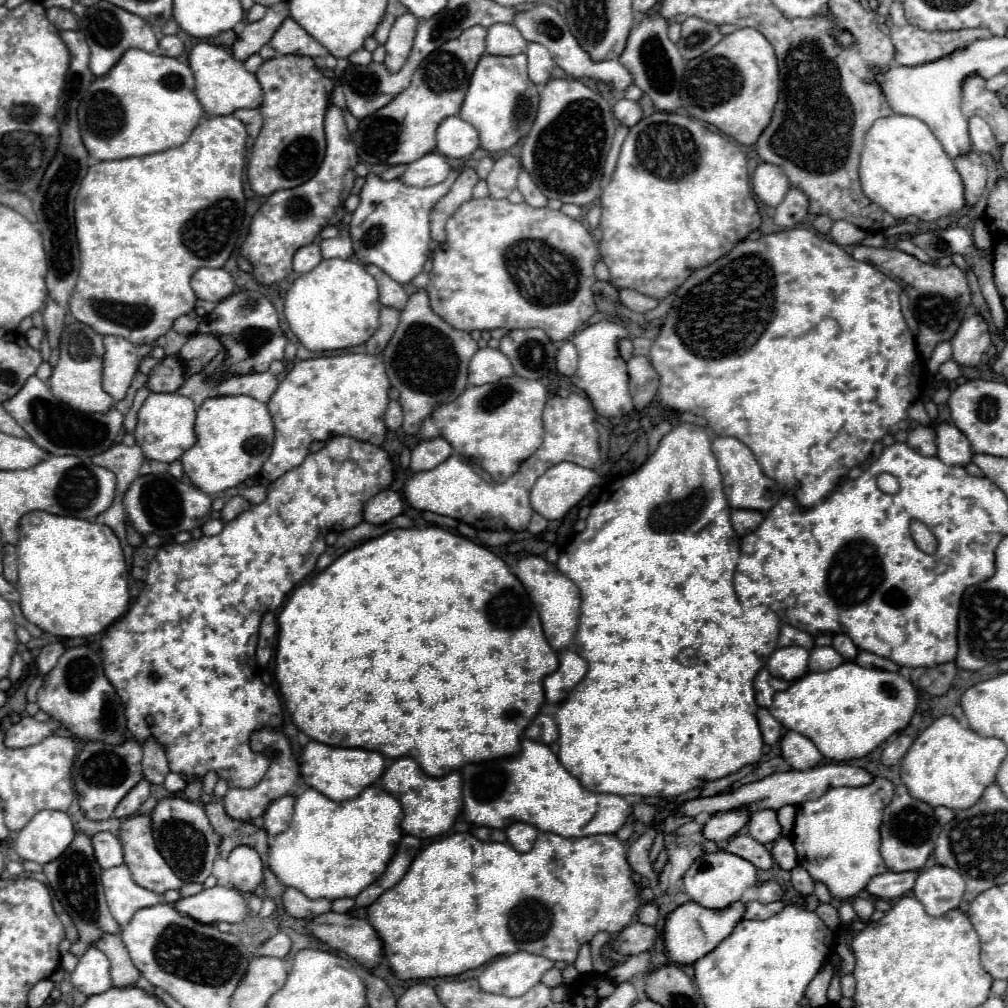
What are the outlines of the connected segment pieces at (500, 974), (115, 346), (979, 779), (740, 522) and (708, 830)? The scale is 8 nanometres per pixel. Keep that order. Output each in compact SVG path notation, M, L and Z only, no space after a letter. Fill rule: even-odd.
M516 952L502 956L488 964L478 976L478 984L484 992L502 996L522 996L536 986L546 970L554 966L552 960L528 952Z
M104 336L104 348L104 390L120 402L140 364L138 346L120 336Z
M940 716L914 740L912 748L902 758L900 778L914 798L920 798L922 802L928 802L934 808L946 806L952 810L966 810L968 806L974 806L980 800L986 786L990 786L996 780L996 772L998 772L1000 764L1004 762L1004 758L1006 758L1006 746L1002 740L978 736L976 732L962 728L956 718Z
M732 510L732 526L740 538L756 530L756 526L760 526L762 520L764 514L758 510Z
M730 810L730 812L718 812L714 814L702 828L702 834L706 840L722 842L732 838L744 824L748 822L746 810Z

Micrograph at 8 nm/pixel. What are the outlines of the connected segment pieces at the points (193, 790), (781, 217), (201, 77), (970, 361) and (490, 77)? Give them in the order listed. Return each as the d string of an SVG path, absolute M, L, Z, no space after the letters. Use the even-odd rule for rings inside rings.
M192 780L188 782L188 786L184 788L184 796L192 802L198 802L200 796L202 796L202 782L200 780Z
M790 188L786 198L776 206L776 214L774 214L774 222L778 226L784 226L784 228L792 228L796 224L800 224L806 214L808 214L808 198L802 190L796 190L796 188Z
M198 42L190 54L188 54L190 68L196 78L196 96L204 108L206 114L210 116L226 116L232 114L240 108L258 108L262 102L262 90L254 74L250 74L242 62L238 62L228 50L208 44L208 42Z
M972 312L968 318L964 318L960 330L952 338L952 358L960 366L976 366L980 364L988 344L988 322L978 312Z
M484 54L470 78L460 118L472 122L480 134L480 146L488 152L510 150L518 140L528 136L538 110L538 86L528 78L526 56L490 56Z

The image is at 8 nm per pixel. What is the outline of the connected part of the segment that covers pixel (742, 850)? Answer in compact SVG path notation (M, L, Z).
M734 836L728 842L726 850L730 854L736 854L736 856L752 862L756 868L762 868L762 870L768 870L774 864L774 860L772 860L770 852L764 848L764 844L756 842L752 836Z

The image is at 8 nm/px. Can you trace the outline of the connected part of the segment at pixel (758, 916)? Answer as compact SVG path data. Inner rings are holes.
M748 902L744 910L744 920L764 920L772 914L780 912L784 908L784 902L772 902L772 904L760 904L760 902Z

